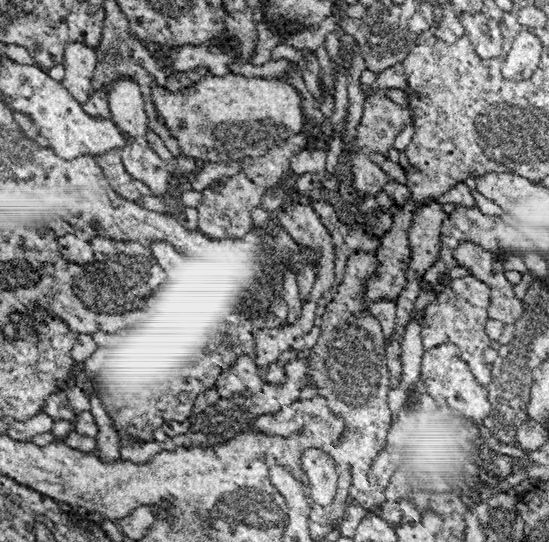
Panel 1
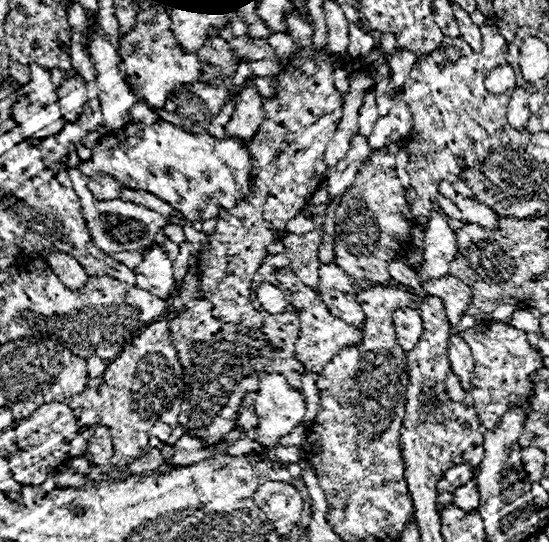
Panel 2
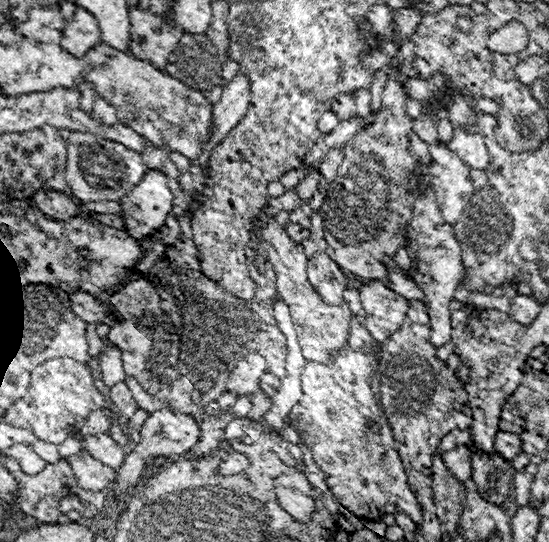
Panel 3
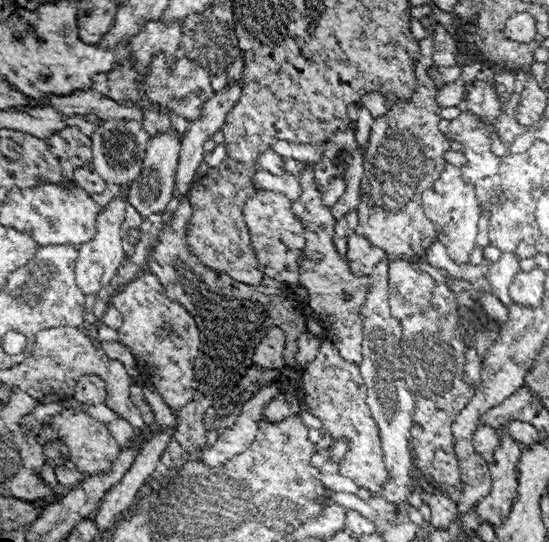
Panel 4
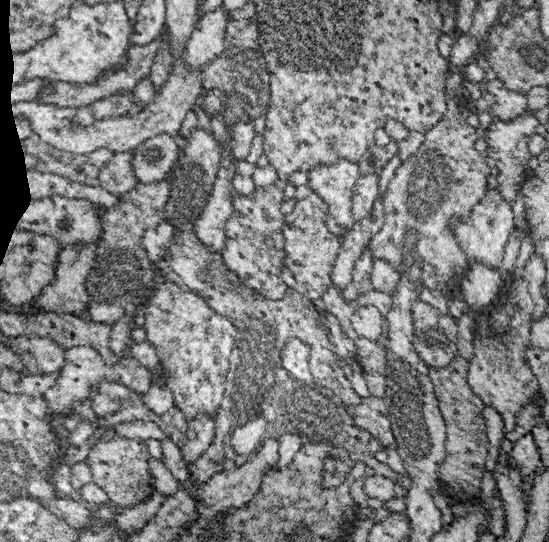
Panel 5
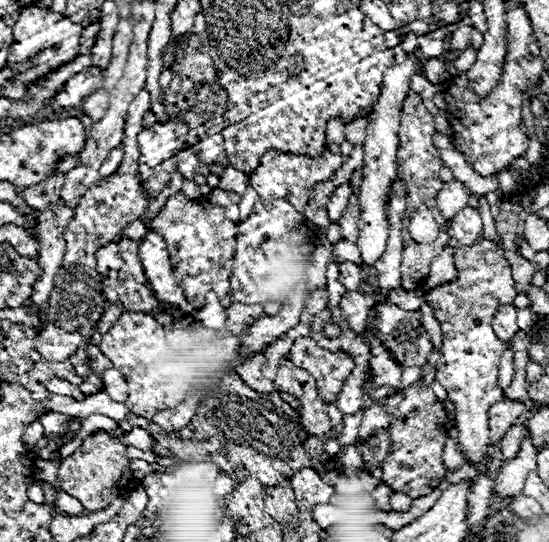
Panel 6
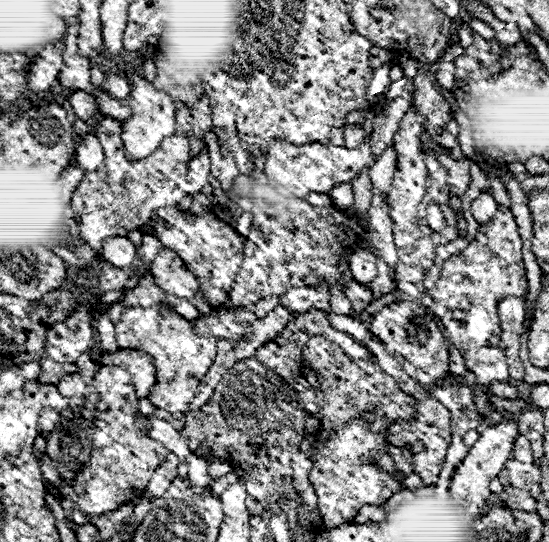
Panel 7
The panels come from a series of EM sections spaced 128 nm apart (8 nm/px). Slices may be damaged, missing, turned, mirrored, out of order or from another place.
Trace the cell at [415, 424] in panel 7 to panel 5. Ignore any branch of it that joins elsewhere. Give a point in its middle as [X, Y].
[461, 406]

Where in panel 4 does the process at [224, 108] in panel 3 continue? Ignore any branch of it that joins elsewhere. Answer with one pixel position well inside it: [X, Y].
[214, 114]

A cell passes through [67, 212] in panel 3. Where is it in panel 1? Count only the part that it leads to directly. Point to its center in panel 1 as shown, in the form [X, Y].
[76, 250]

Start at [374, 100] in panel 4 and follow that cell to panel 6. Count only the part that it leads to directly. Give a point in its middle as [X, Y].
[335, 130]

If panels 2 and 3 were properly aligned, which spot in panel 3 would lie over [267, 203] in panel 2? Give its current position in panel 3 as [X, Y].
[264, 164]

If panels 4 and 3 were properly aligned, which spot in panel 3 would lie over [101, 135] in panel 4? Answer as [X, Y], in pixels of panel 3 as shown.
[77, 147]

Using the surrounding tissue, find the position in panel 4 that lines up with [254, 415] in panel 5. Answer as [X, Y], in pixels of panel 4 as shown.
[225, 397]

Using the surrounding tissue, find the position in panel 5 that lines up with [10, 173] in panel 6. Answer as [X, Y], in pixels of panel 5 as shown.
[52, 149]

